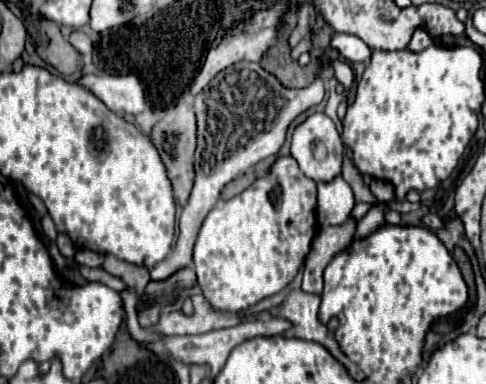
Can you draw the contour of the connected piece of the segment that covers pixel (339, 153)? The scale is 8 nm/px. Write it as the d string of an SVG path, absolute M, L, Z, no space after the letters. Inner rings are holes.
M313 113L313 115L309 115L293 131L291 155L299 163L301 171L307 177L311 177L313 181L317 181L317 183L319 181L331 181L333 177L337 177L341 173L341 165L343 165L343 143L341 143L341 137L339 137L339 131L337 131L335 123L325 113ZM319 145L323 145L325 155L317 155L317 147Z

